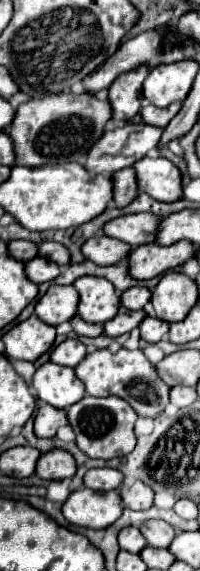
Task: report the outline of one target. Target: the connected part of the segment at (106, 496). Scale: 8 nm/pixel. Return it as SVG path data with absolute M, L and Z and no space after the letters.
M91 488L75 490L63 504L67 522L83 528L107 528L123 514L119 490L95 492Z

